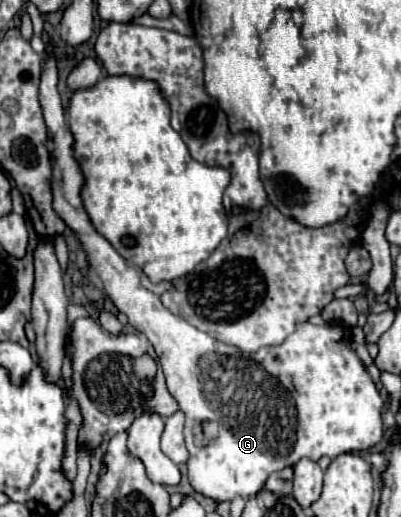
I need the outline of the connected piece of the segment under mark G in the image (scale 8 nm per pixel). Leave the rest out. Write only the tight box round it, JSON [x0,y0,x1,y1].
[40,47,384,501]

